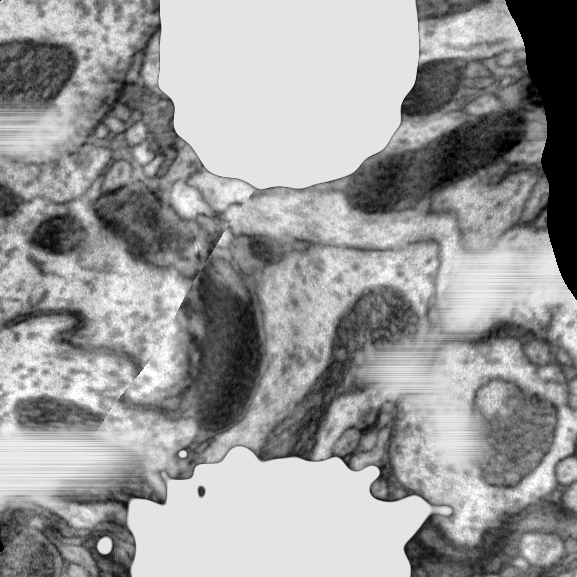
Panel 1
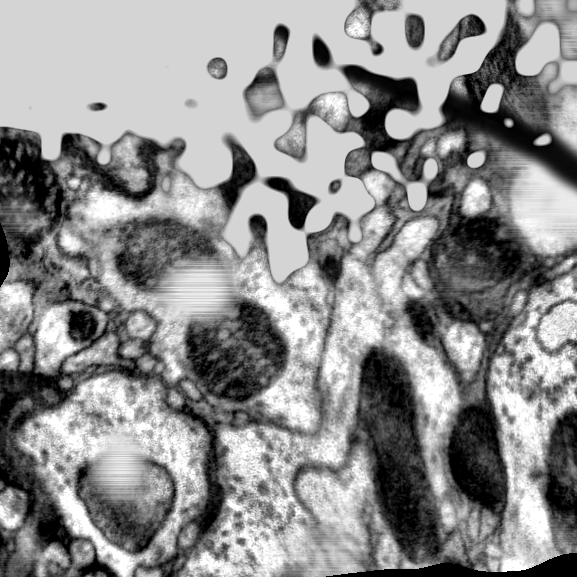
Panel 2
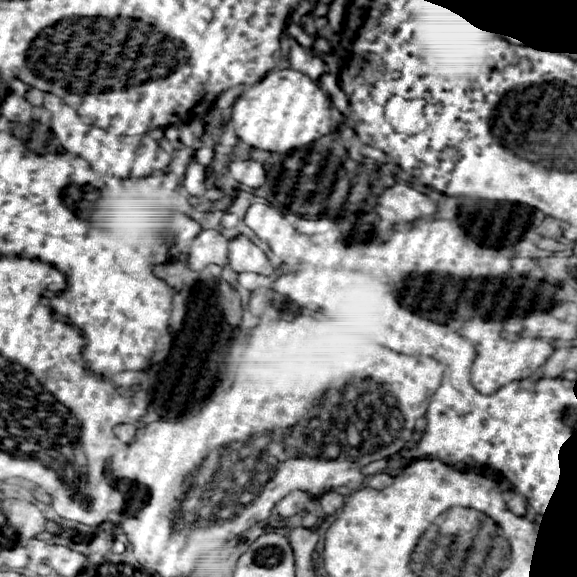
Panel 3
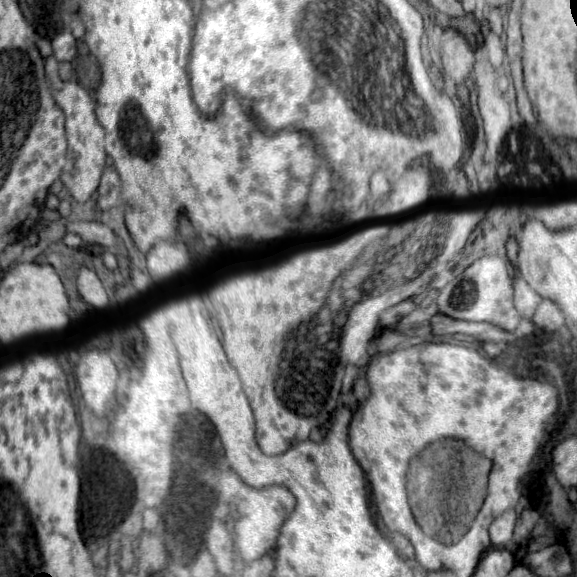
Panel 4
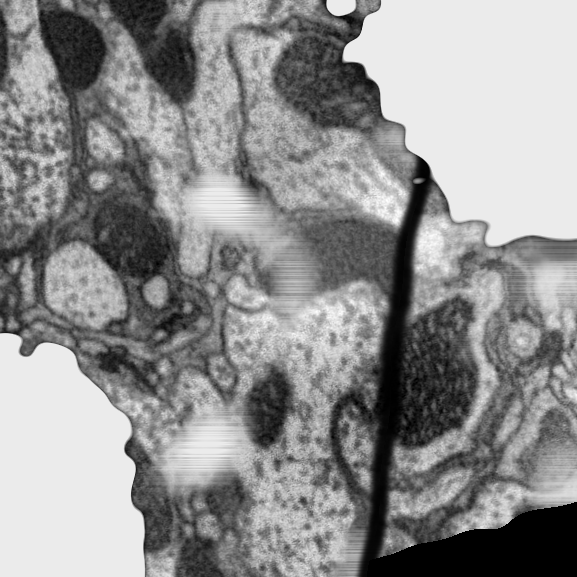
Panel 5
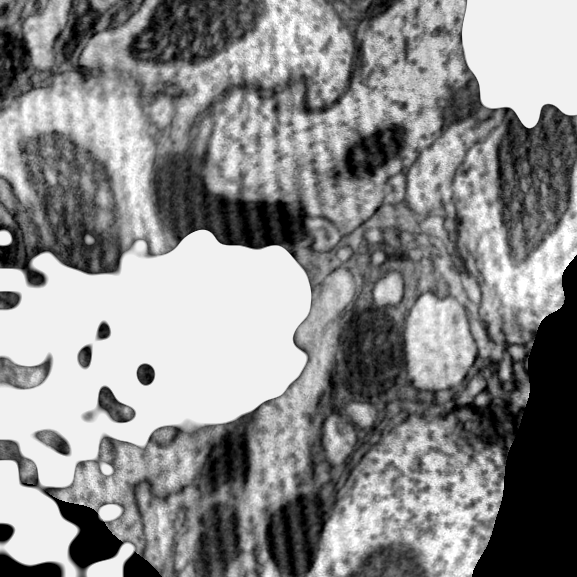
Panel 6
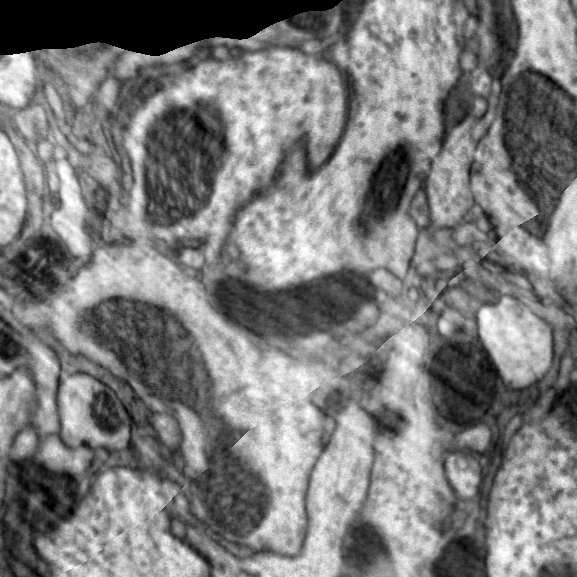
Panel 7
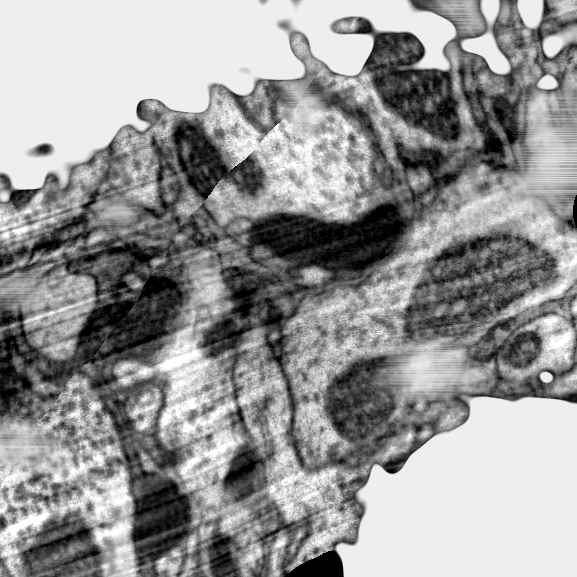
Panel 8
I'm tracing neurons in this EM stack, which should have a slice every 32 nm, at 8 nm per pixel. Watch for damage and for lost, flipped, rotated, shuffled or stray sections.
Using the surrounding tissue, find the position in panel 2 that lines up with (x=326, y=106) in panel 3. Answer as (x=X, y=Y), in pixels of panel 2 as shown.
(x=568, y=248)

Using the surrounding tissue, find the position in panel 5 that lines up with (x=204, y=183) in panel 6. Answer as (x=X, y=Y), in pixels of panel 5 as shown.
(x=370, y=277)

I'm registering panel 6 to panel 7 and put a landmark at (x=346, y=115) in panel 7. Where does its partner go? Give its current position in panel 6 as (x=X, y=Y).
(x=346, y=85)

